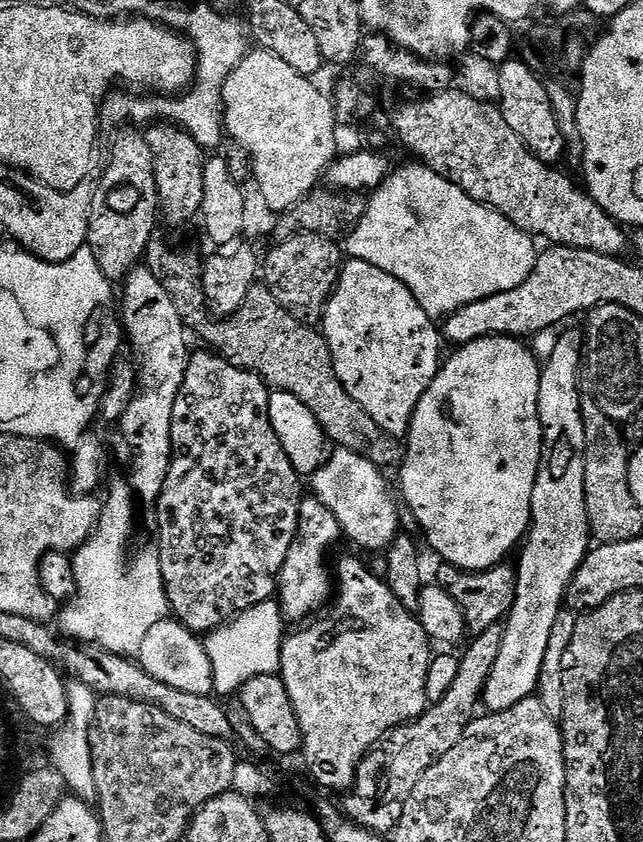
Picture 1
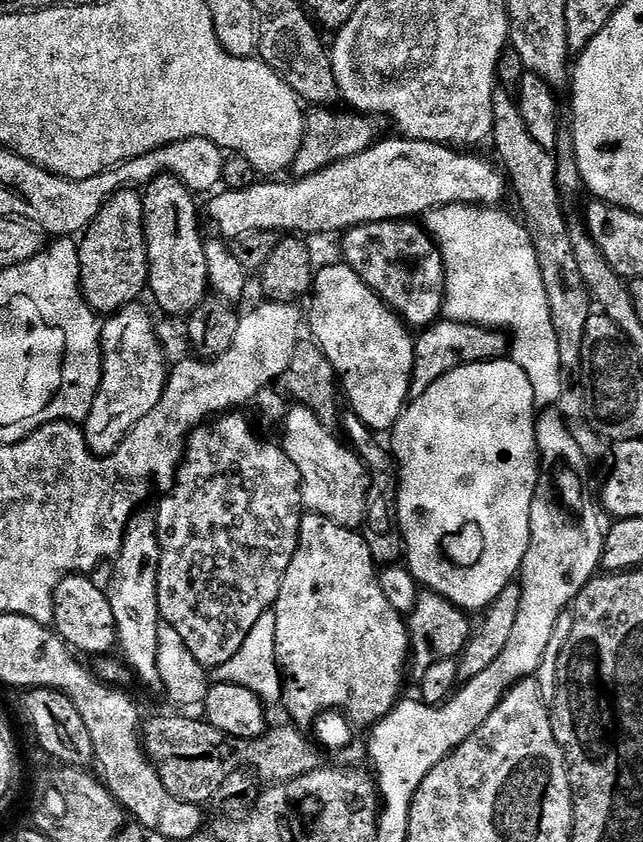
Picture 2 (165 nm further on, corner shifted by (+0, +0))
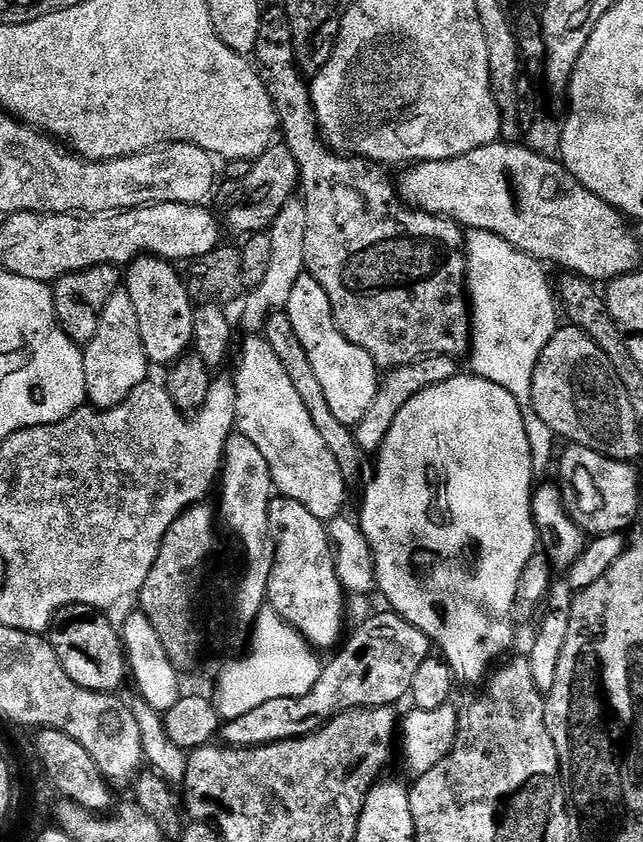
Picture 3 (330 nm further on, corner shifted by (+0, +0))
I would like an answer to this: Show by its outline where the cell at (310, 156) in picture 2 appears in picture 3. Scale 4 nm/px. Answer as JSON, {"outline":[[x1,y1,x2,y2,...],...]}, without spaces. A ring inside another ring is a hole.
{"outline":[[276,142,251,161,249,168,252,169,241,180,232,180,224,189,219,189,221,192,218,212,226,221,227,231,229,228,232,232,260,234,271,229,286,202,297,195,300,187,300,166,287,144]]}

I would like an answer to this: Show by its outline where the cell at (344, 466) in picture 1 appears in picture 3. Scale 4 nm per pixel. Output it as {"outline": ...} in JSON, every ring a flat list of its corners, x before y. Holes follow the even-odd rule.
{"outline":[[252,334,244,344,244,353,240,356,240,369,234,375,236,385,236,428,244,436,258,446,262,458,270,466,272,483,275,491,294,502,302,502,314,518,325,522,341,515,345,511,344,503,348,500,349,481,344,479,344,471,339,462,330,454,330,446,322,442,322,434,318,426,314,426,314,418,310,418,310,410,306,410,306,402,298,394,296,387,290,382,290,374,286,374,286,366,282,366,278,354,270,350,270,342,263,335]]}

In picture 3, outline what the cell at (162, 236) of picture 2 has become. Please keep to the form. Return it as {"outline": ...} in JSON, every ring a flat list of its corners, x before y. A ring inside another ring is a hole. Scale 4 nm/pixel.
{"outline":[[139,256,126,268,126,291,134,302,138,314,138,330,142,330,142,344,149,361,153,365,171,366,193,347,194,314,196,308,183,275,176,273,177,265,171,260,161,260,159,256]]}

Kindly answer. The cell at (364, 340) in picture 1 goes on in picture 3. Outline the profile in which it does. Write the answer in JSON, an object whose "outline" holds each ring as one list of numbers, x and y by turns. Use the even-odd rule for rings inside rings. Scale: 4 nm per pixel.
{"outline":[[305,274,298,278,298,282,294,282,286,311,294,331,298,334,298,342,302,342,310,363,314,365,314,374,326,393,330,410,334,410,334,414,343,424,359,424,366,410,370,410,376,392,380,389,382,376,374,358,370,358,370,354,366,354,362,346,356,346,341,334,332,313,330,298,314,277]]}

